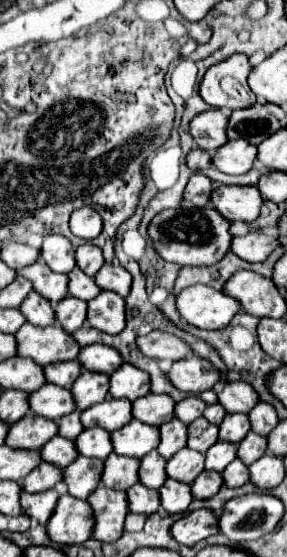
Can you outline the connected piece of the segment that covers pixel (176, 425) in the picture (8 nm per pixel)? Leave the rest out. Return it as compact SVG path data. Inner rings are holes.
M176 418L158 426L160 430L160 444L158 444L158 454L162 458L172 458L180 448L186 446L186 424L178 422Z

